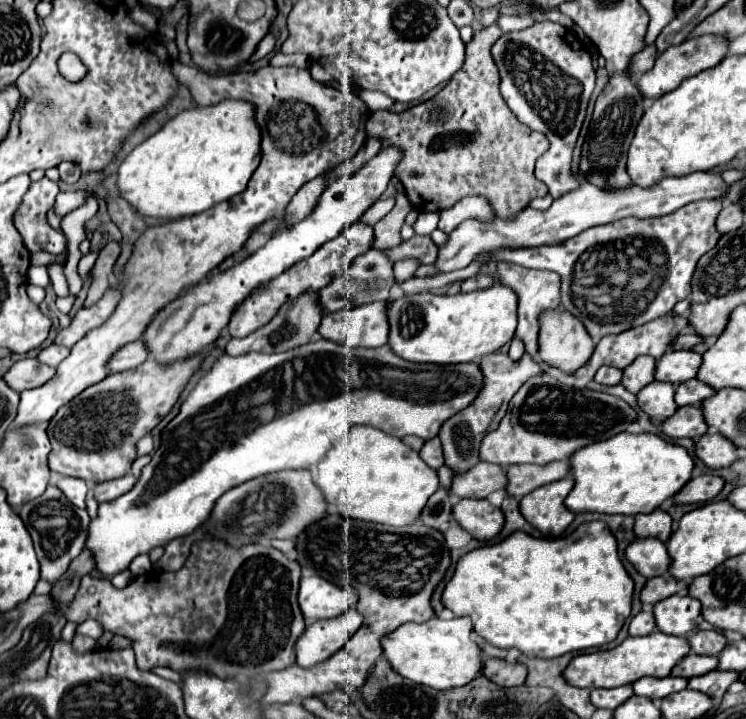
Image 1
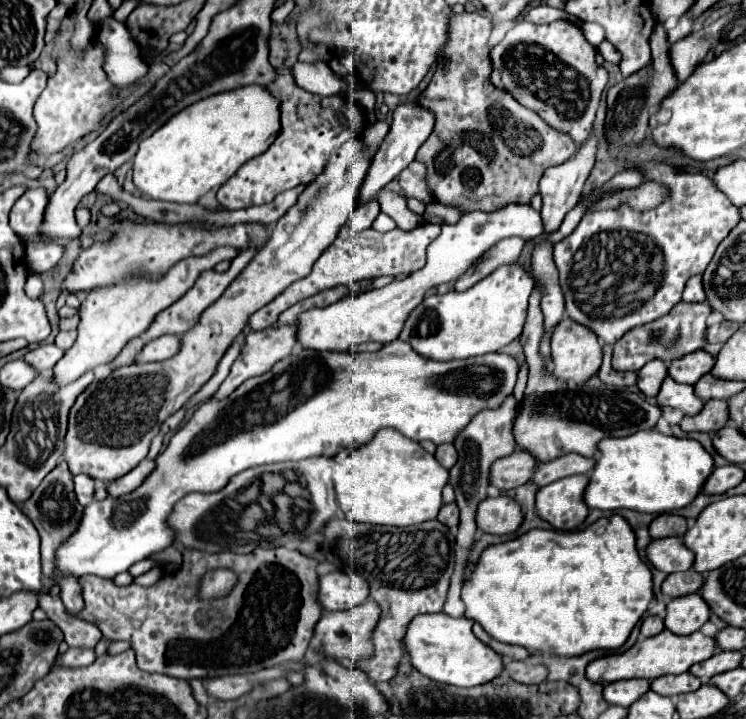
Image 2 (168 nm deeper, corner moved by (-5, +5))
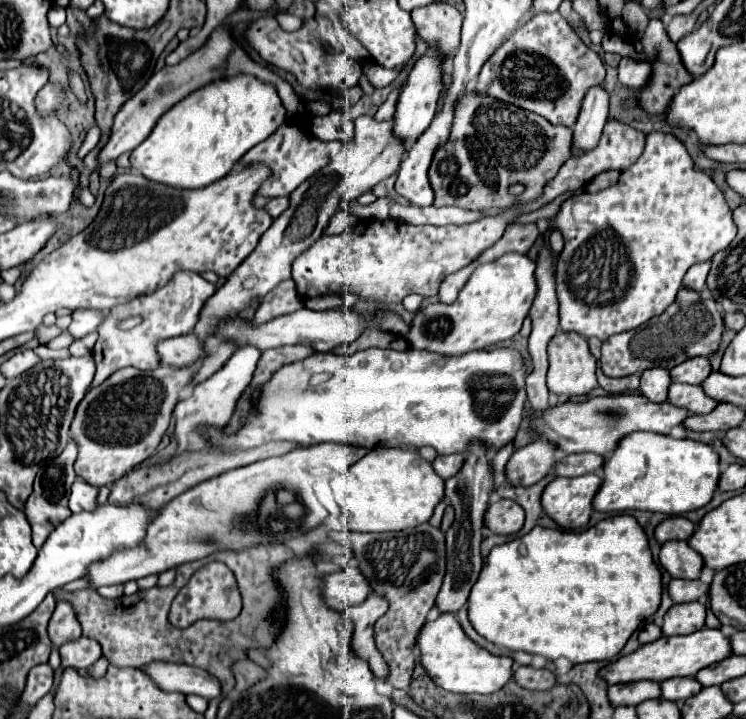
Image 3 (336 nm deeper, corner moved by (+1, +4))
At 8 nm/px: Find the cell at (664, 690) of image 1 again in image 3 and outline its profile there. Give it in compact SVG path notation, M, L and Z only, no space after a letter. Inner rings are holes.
M676 677L662 681L660 689L662 689L662 697L666 697L668 701L684 701L696 695L702 689L702 685L694 677Z

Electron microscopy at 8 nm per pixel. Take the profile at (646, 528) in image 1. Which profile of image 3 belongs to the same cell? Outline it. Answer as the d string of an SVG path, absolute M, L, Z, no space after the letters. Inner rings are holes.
M668 517L664 519L656 529L654 529L654 537L658 543L670 541L670 539L688 539L694 531L694 523L688 521L686 517Z

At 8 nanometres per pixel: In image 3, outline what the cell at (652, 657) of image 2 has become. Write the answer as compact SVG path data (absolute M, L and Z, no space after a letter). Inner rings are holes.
M702 627L696 633L684 635L684 637L666 637L662 635L660 639L638 647L634 653L620 657L614 663L608 663L606 667L600 669L600 677L608 681L608 685L612 683L630 683L630 681L642 681L642 679L650 679L650 681L666 681L672 677L690 677L696 671L722 661L724 657L730 655L730 641L728 637L724 637L720 633L720 629L708 629Z

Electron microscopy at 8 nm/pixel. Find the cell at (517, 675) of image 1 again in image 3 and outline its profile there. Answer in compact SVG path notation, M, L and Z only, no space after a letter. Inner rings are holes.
M520 665L514 669L514 675L512 679L524 687L524 689L538 689L538 691L544 691L544 689L550 689L554 683L556 683L556 677L550 669L534 669L530 665Z

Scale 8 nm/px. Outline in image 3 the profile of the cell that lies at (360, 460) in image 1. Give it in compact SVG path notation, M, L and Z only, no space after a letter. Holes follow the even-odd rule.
M372 449L344 473L332 479L336 503L342 509L342 523L348 531L400 531L426 523L436 503L444 497L444 479L436 475L432 465L412 449Z

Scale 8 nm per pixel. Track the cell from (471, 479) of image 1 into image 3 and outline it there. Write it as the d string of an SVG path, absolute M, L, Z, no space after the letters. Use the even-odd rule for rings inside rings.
M536 439L520 447L506 465L506 481L510 485L532 485L546 477L556 463L556 447L544 439Z

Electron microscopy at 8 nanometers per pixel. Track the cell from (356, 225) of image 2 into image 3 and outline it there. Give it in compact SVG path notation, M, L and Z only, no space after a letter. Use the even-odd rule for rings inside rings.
M340 209L340 213L336 215L336 217L332 217L332 221L330 221L330 227L328 227L328 235L334 235L334 233L342 233L342 231L346 231L346 229L352 229L352 225L356 225L358 223L358 217L354 217L354 215L350 215L348 211L344 211L344 209Z

